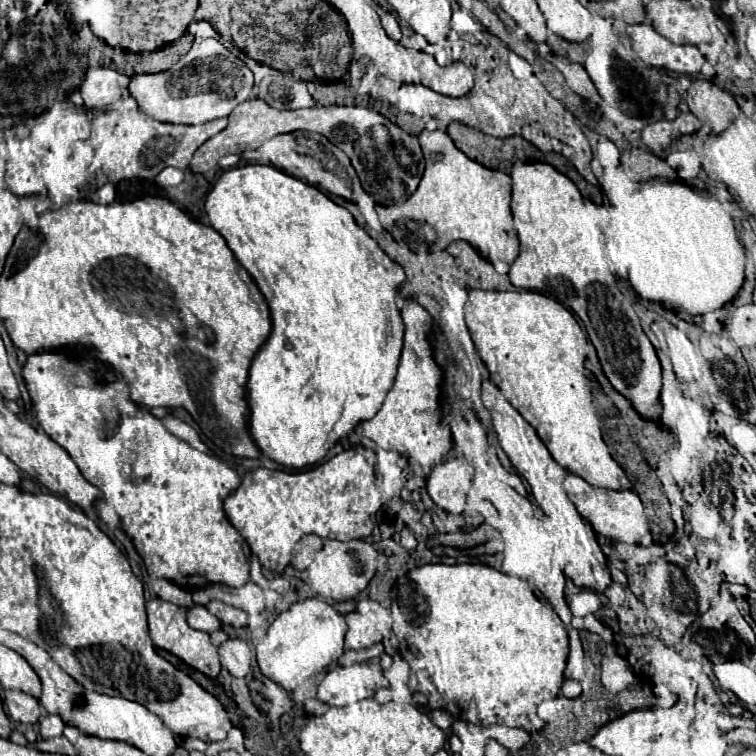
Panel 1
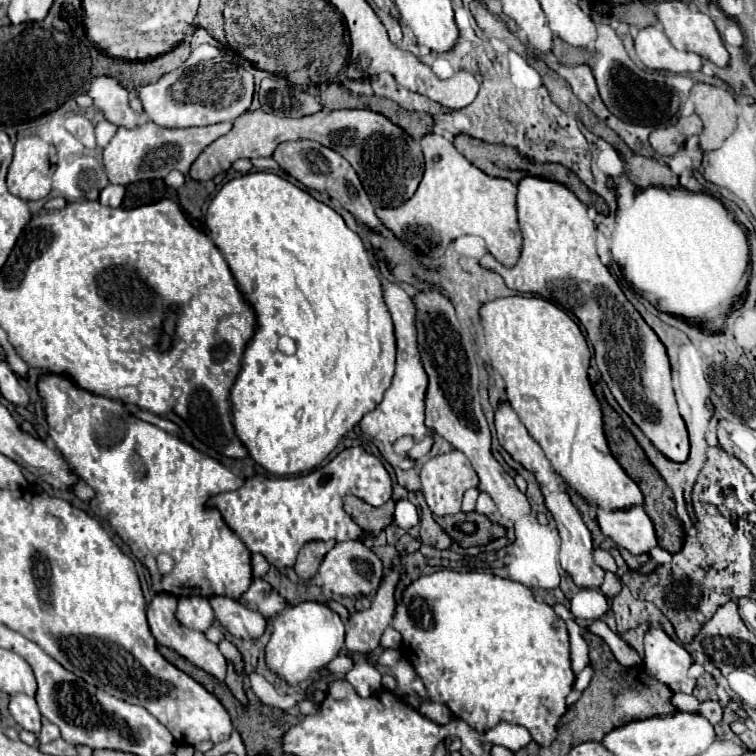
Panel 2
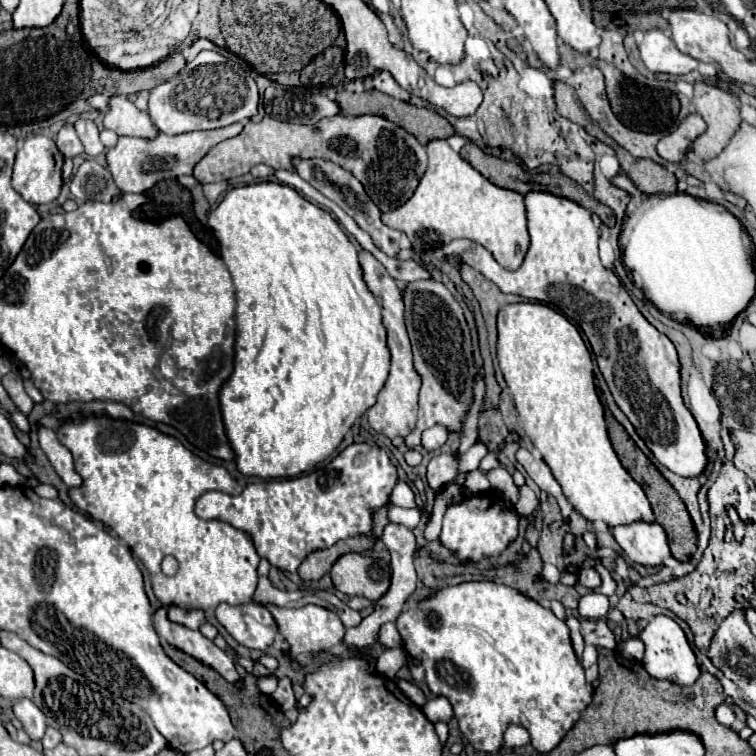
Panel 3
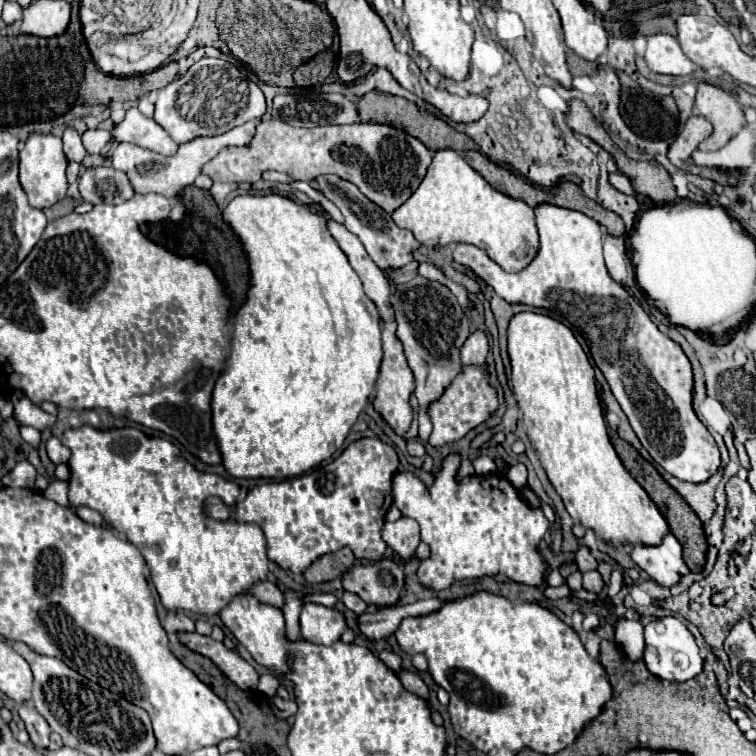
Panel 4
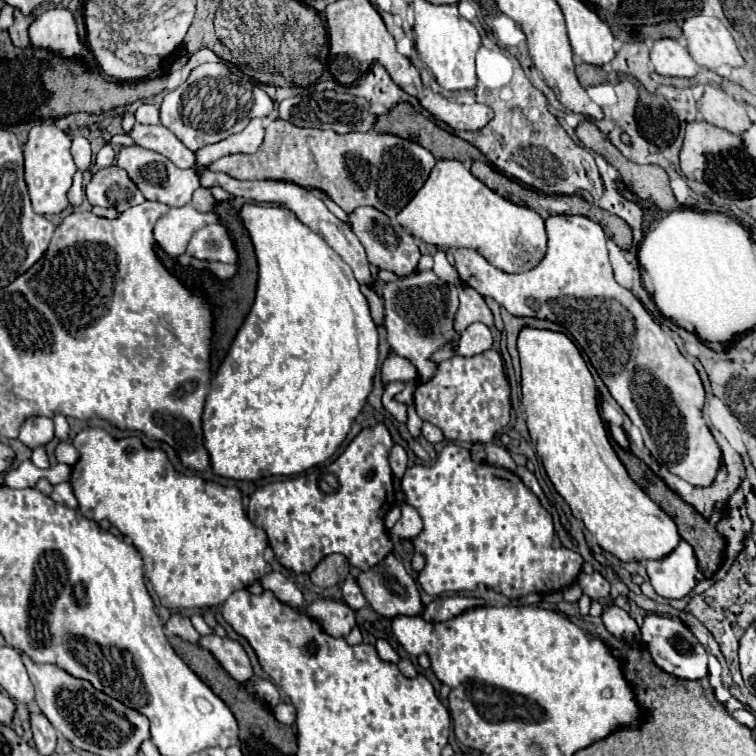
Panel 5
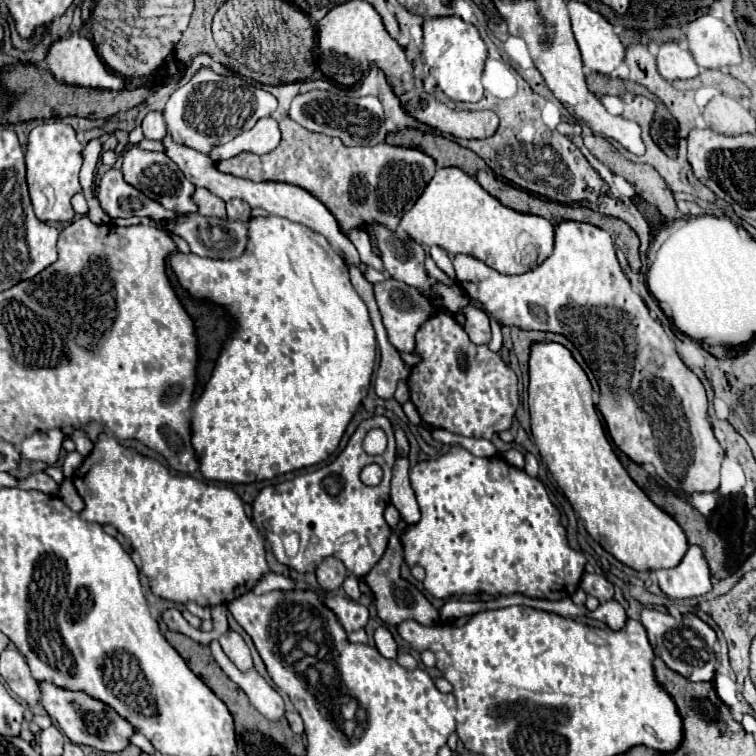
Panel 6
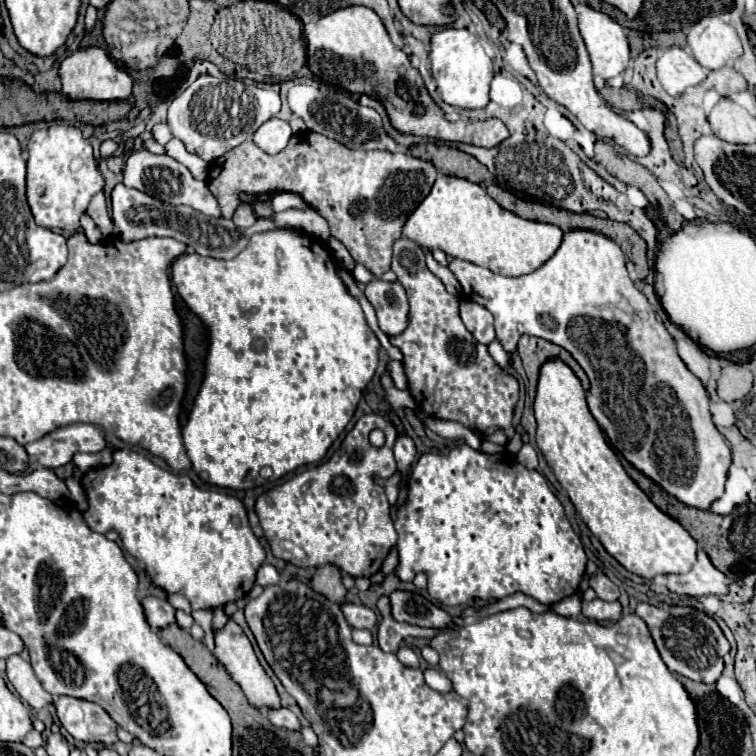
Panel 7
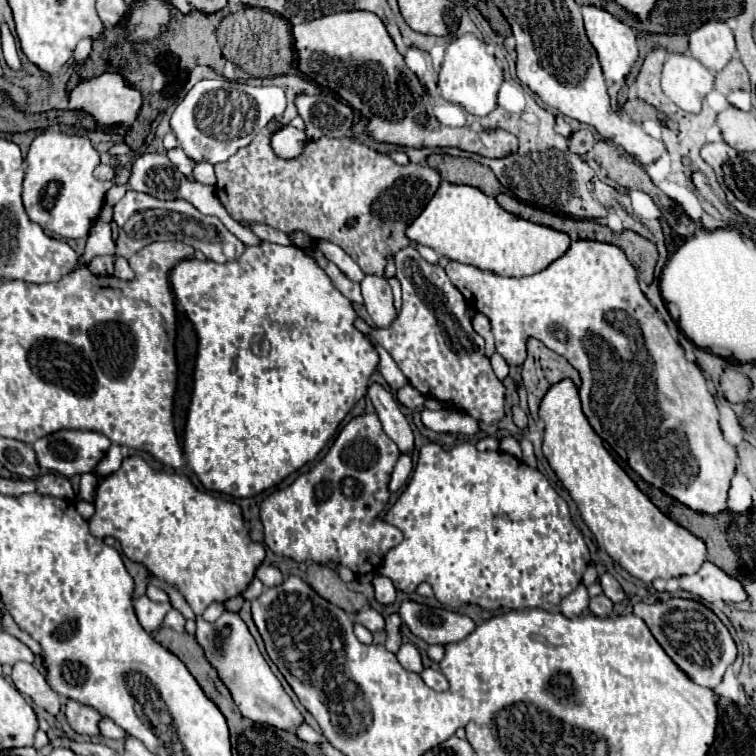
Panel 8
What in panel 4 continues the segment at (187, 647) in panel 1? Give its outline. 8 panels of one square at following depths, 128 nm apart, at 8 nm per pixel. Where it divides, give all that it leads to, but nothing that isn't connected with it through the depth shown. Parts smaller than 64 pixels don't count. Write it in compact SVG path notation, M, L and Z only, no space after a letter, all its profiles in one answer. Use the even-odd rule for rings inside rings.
M196 632L178 634L178 640L184 646L192 648L194 652L200 652L202 656L208 656L238 688L256 690L260 676L238 652L228 650L222 642L216 642L210 636L200 636Z

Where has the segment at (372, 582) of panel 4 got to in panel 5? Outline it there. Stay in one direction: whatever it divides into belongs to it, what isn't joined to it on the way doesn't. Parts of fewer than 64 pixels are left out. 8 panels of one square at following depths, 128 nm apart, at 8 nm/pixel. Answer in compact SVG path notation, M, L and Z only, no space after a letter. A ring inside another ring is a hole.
M388 554L380 564L376 564L374 568L360 572L358 576L358 584L368 600L368 604L374 608L376 614L384 616L384 618L396 618L396 616L422 616L424 612L424 604L420 600L420 592L416 582L412 580L412 576L406 572L404 564L394 556Z

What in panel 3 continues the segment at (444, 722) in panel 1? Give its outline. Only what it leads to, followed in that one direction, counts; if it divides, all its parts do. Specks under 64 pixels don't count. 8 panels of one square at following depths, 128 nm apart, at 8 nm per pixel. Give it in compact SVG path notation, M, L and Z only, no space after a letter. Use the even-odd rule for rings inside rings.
M444 696L428 700L422 710L424 710L424 714L426 714L426 718L430 722L438 722L438 720L448 722L452 718L452 706L450 706L450 702Z

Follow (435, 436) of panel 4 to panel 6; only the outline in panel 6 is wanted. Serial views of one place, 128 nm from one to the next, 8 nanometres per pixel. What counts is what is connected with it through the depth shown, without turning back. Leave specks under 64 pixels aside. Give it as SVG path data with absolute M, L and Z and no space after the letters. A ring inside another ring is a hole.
M436 310L416 332L416 348L414 352L420 356L420 364L412 366L408 376L410 400L414 402L420 418L426 424L436 428L444 428L452 434L460 434L466 438L486 438L490 440L496 432L508 430L518 408L518 378L516 374L502 362L502 358L492 352L484 344L470 342L464 328L456 322L454 314L448 310Z

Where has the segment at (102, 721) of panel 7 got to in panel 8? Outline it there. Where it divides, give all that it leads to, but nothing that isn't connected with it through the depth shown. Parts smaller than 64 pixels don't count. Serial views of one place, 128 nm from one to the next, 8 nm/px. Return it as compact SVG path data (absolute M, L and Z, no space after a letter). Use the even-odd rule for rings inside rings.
M68 700L66 704L66 718L70 722L70 726L84 736L98 736L98 722L100 722L100 712L94 710L92 706L80 704L76 700Z

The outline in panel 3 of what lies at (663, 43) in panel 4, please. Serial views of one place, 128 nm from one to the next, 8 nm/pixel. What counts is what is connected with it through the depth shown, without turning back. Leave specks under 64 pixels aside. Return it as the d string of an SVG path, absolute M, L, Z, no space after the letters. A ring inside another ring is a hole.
M648 30L638 48L642 62L650 72L682 76L698 68L698 62L692 56L682 54L664 30Z

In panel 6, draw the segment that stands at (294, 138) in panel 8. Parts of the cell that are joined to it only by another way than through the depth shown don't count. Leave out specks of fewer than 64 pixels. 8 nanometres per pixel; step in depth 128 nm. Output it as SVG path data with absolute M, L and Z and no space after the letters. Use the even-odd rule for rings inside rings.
M260 118L252 130L236 136L228 144L215 146L209 156L214 162L219 162L236 156L240 152L268 154L280 144L280 138L282 138L282 132L278 122L274 118Z

